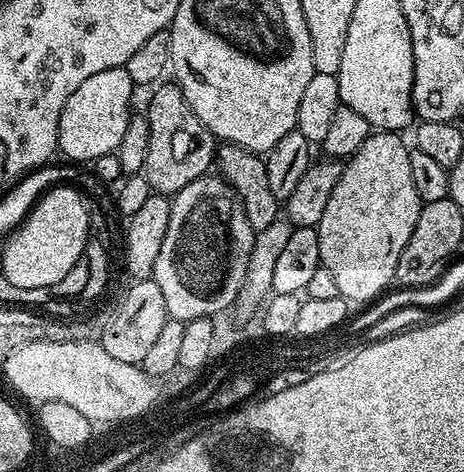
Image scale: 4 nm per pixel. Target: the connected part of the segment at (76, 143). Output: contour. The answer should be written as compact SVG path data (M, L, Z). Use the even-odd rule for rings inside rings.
M124 68L101 71L85 79L85 83L81 83L81 87L69 95L65 107L57 113L58 148L67 156L64 158L75 163L93 163L101 155L116 152L133 112L131 91L133 84Z

